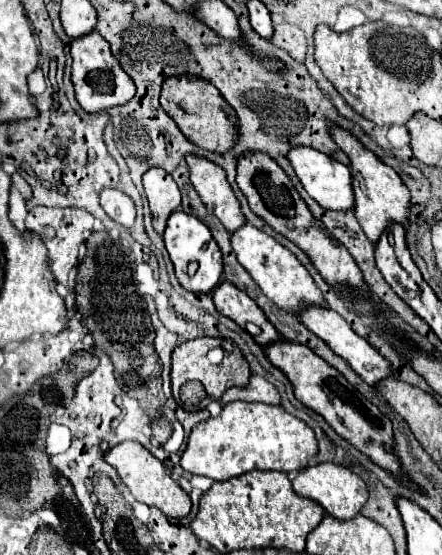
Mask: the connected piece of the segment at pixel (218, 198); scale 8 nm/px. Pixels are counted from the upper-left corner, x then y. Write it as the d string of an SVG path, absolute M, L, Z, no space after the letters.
M187 155L187 165L191 173L191 183L205 203L207 211L213 213L229 233L241 229L247 219L241 213L241 205L227 181L225 171L219 165L195 155Z

